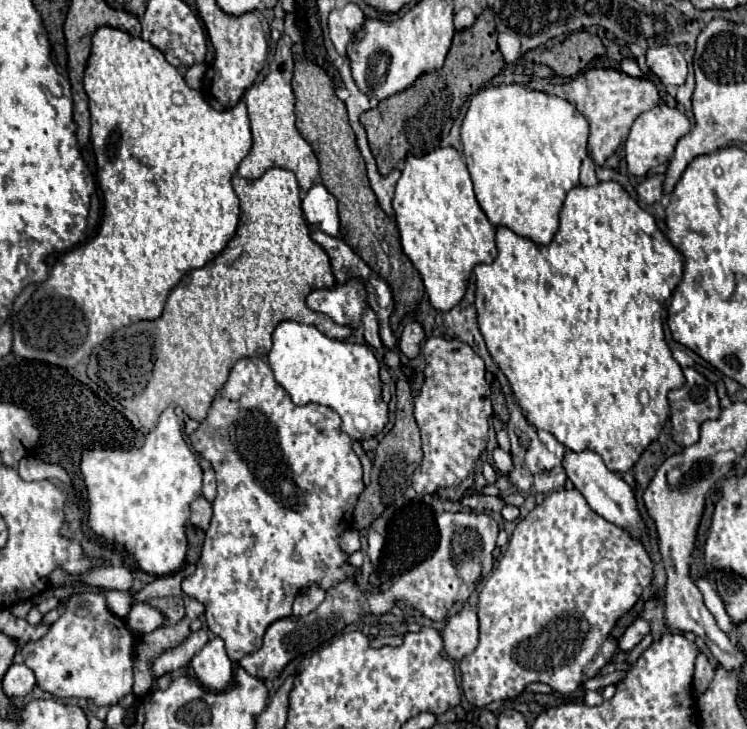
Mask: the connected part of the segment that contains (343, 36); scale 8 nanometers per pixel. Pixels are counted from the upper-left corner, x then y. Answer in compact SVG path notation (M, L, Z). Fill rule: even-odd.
M347 4L345 8L333 10L329 14L329 36L331 36L335 50L341 56L345 56L347 44L351 42L355 32L363 28L363 20L365 20L365 14L361 12L357 4Z

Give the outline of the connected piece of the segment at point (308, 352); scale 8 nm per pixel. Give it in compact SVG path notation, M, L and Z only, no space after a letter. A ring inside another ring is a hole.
M279 322L273 330L269 366L275 380L291 394L295 404L321 404L341 416L341 428L353 440L367 440L387 424L387 404L381 400L379 362L365 344L349 344L321 334L301 322Z

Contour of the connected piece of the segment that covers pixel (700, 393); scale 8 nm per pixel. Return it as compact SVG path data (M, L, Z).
M695 368L683 370L687 382L679 390L669 392L673 440L679 446L691 446L699 440L699 426L721 414L715 386Z

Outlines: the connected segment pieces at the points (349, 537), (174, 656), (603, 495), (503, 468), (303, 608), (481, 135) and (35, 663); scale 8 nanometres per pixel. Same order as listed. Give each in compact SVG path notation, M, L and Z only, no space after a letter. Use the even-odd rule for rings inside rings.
M347 530L347 532L343 532L339 546L341 546L343 552L347 552L347 554L357 552L357 550L359 550L359 534L357 534L357 530Z
M205 630L193 632L181 646L163 652L153 662L153 676L161 676L165 672L173 672L173 670L179 670L179 668L187 666L191 662L191 658L207 644L207 640L209 640L209 636L207 636Z
M569 450L565 456L563 456L563 468L567 472L567 478L573 482L573 486L585 496L587 504L597 512L601 514L605 520L617 524L617 526L623 526L627 528L635 538L643 540L645 538L645 524L643 524L643 518L639 516L639 510L637 510L637 502L635 502L635 496L629 488L629 484L625 480L621 480L619 476L615 476L605 464L603 464L603 458L597 454L597 452L591 452L591 450L583 450L583 452L573 452Z
M495 448L495 450L493 450L493 460L495 460L495 466L497 466L497 470L499 470L501 474L507 474L507 472L513 468L509 452L505 452L505 450L501 450L501 448Z
M319 584L307 586L307 588L301 590L299 596L295 598L295 602L293 602L293 614L295 614L295 616L305 616L305 614L309 614L311 610L315 610L315 608L323 602L323 596L325 596L325 590L319 588Z
M523 84L489 86L475 94L461 124L461 144L477 202L495 228L509 228L535 244L549 244L559 228L559 212L571 188L579 184L579 166L587 156L589 124L567 100L535 92Z
M97 588L97 590L99 592L79 592L79 594L71 594L69 598L65 598L65 610L59 616L59 620L51 624L51 628L47 630L43 638L35 642L27 642L21 648L21 654L25 658L25 666L29 666L35 672L37 686L43 692L49 692L57 698L89 698L95 702L95 706L113 706L123 696L127 696L133 688L133 650L135 650L135 642L139 640L139 632L129 628L127 620L117 618L109 610L107 600L101 594L101 590L105 588ZM79 602L91 604L89 616L85 618L75 616L75 608Z

